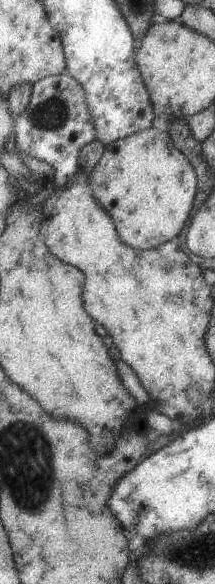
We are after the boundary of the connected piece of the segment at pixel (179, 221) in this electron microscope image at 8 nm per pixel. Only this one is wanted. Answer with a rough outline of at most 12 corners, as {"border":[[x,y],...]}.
{"border":[[168,131],[105,147],[96,199],[136,249],[177,239],[199,177]]}

